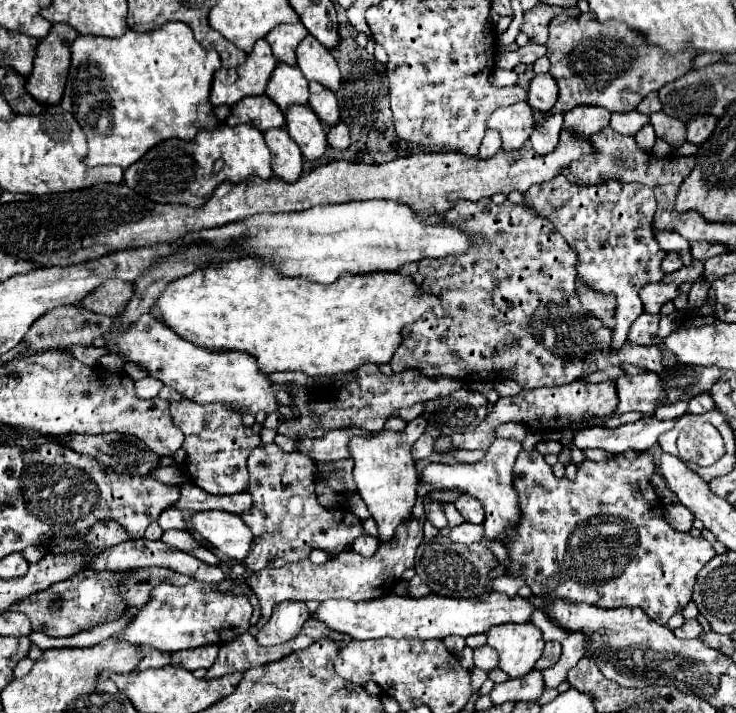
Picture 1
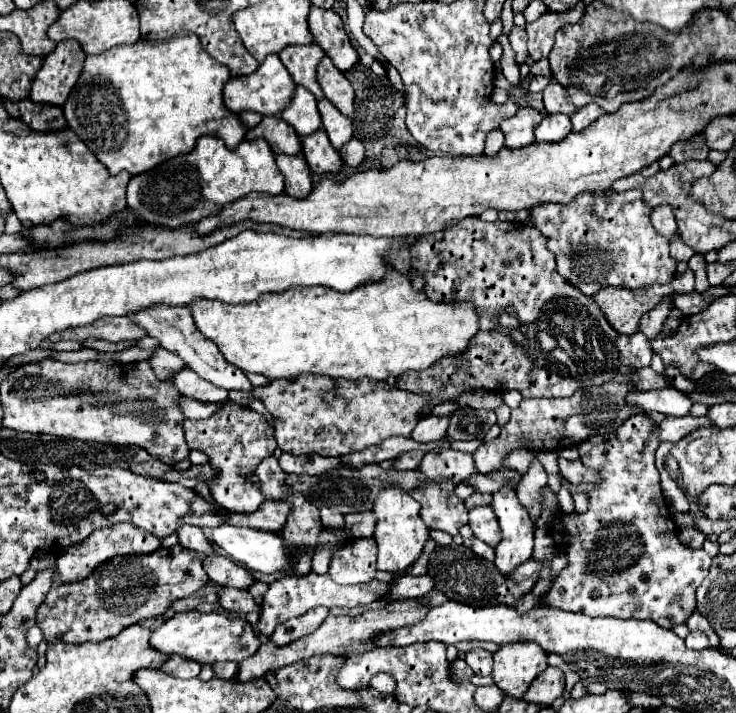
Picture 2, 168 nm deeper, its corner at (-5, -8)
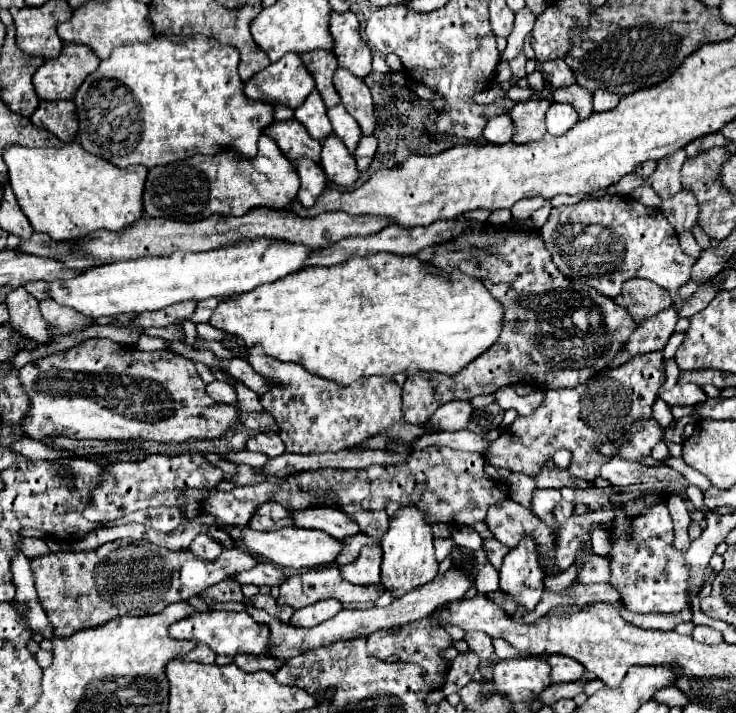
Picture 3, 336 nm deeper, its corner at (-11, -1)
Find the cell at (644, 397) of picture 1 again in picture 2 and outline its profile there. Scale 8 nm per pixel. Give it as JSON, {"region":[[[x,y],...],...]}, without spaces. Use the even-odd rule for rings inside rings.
{"region":[[[666,387],[666,389],[658,389],[658,391],[630,393],[628,401],[630,401],[630,405],[640,407],[644,413],[658,411],[658,413],[674,415],[674,417],[688,415],[690,407],[692,407],[690,397],[674,387]]]}

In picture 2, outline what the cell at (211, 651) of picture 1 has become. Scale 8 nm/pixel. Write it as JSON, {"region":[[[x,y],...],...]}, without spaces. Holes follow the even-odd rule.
{"region":[[[228,661],[228,663],[214,663],[214,673],[222,679],[236,679],[238,675],[238,665],[234,661]]]}

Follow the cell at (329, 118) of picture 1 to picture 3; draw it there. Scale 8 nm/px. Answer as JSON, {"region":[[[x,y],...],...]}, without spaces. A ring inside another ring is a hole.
{"region":[[[336,104],[328,110],[328,118],[332,122],[334,134],[346,144],[346,148],[350,150],[350,154],[354,152],[358,140],[362,138],[362,130],[358,126],[358,122],[346,112],[346,108],[342,104]]]}

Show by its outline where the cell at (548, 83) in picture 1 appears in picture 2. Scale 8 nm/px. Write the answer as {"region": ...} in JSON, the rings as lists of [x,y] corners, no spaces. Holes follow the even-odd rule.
{"region":[[[552,81],[546,89],[544,89],[544,107],[546,113],[564,113],[564,115],[574,115],[576,107],[568,101],[568,93],[566,89],[558,83]]]}

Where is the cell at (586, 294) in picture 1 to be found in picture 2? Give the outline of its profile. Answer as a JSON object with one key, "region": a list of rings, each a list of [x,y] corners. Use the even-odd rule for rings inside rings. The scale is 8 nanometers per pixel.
{"region":[[[687,269],[680,277],[675,277],[672,283],[664,285],[652,285],[652,287],[644,287],[640,291],[632,291],[632,289],[624,289],[624,287],[604,287],[600,293],[594,295],[594,301],[598,303],[598,307],[602,307],[602,311],[606,313],[610,325],[618,331],[618,333],[626,333],[632,335],[638,331],[638,321],[644,313],[648,313],[650,309],[654,309],[654,305],[658,305],[658,301],[662,297],[673,294],[691,293],[695,288],[695,276],[692,270]]]}

